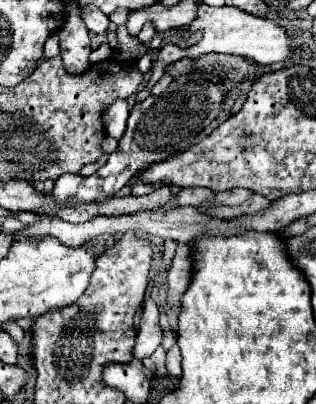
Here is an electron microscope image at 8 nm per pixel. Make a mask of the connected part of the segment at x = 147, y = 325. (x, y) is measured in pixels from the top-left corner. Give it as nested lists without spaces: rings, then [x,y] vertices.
[[[147,297],[143,303],[143,315],[141,315],[133,355],[139,359],[151,357],[153,351],[161,345],[161,341],[163,341],[163,327],[159,325],[159,309],[157,303],[151,297]]]

